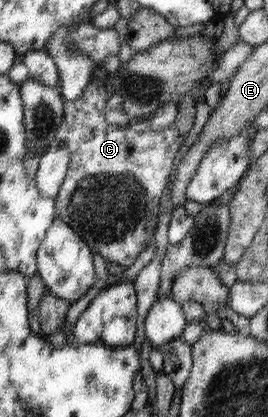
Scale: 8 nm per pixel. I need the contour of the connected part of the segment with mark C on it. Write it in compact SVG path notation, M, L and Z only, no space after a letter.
M92 81L85 94L76 101L64 101L62 122L56 129L56 139L70 150L70 161L60 191L55 198L58 219L72 226L91 248L107 263L130 267L142 253L146 241L157 231L161 215L160 197L168 186L174 158L186 134L176 131L176 125L164 131L130 131L127 127L108 125L102 111L106 107L106 89Z

